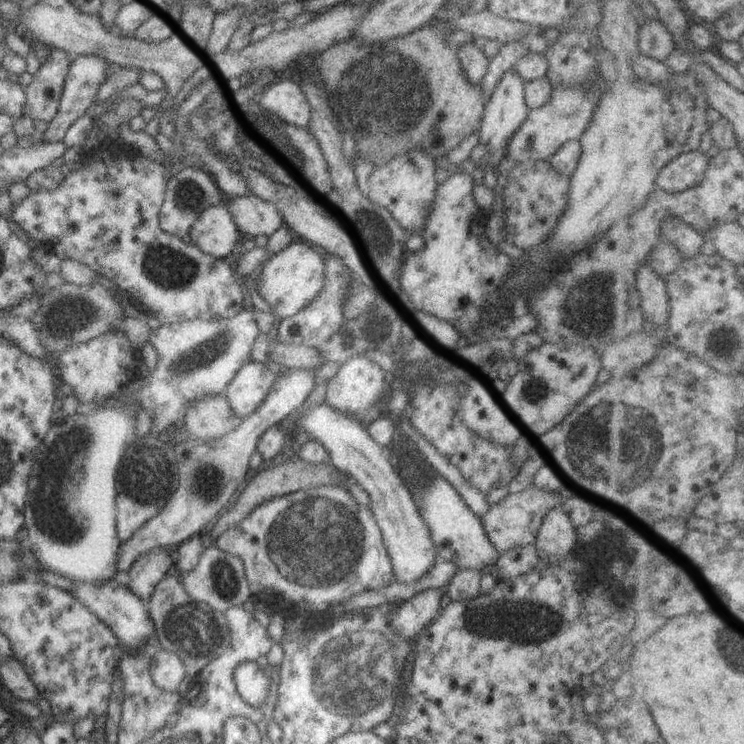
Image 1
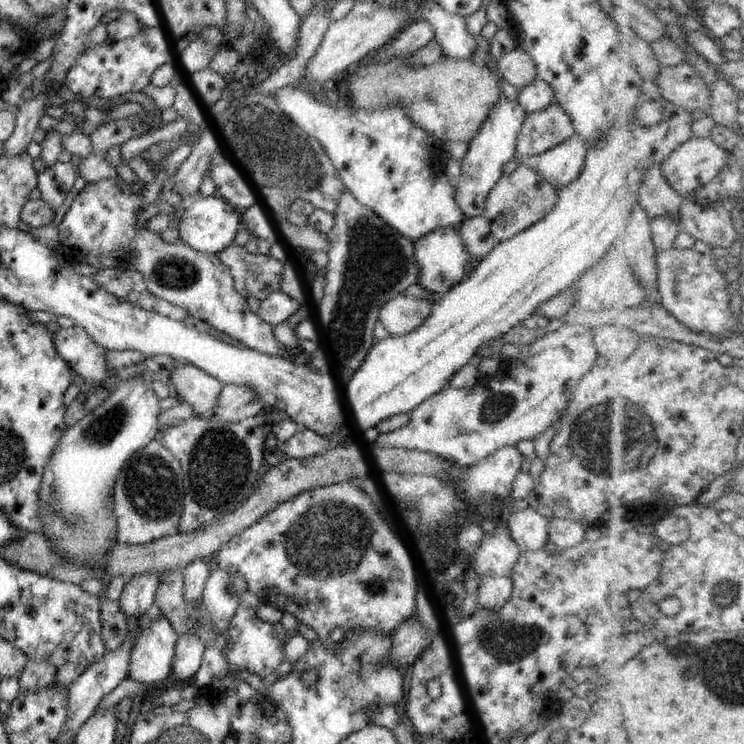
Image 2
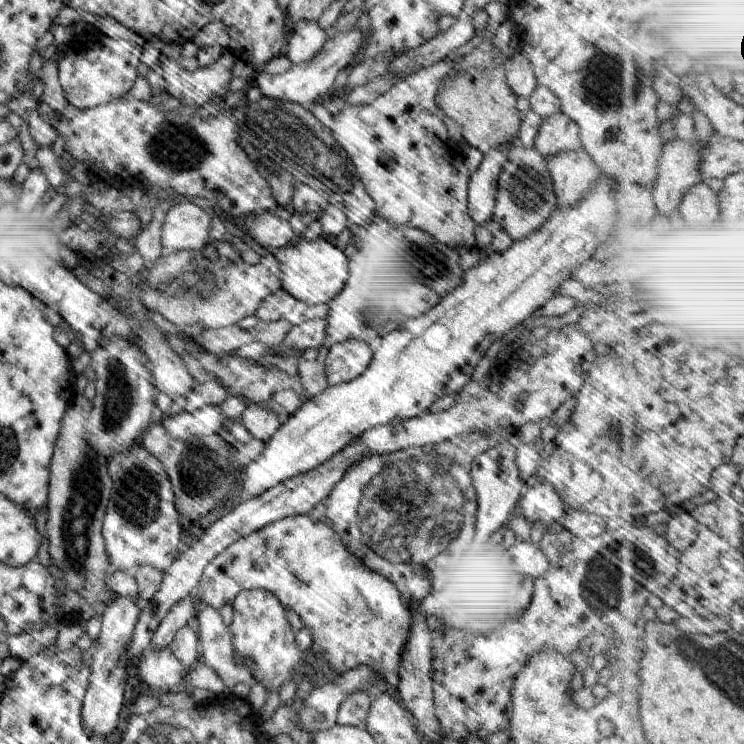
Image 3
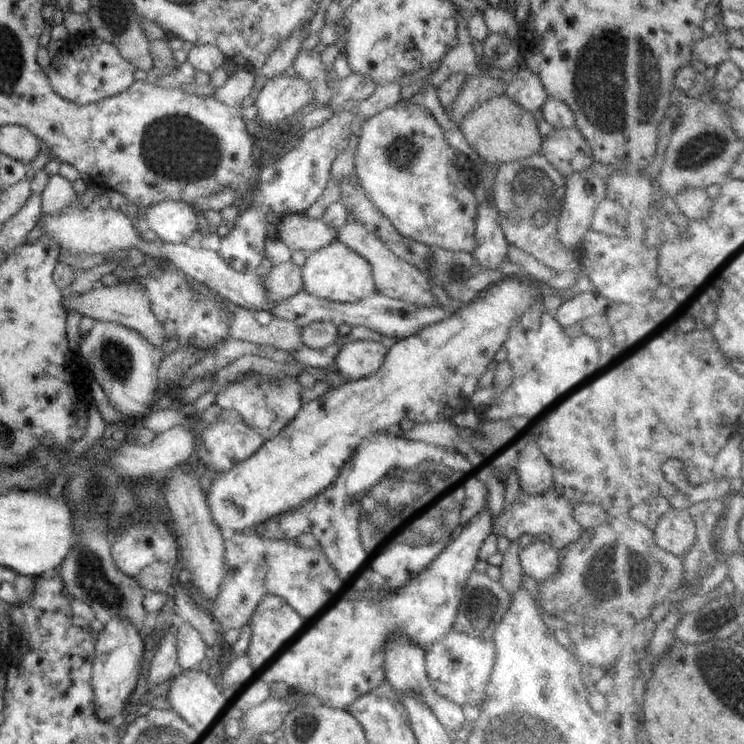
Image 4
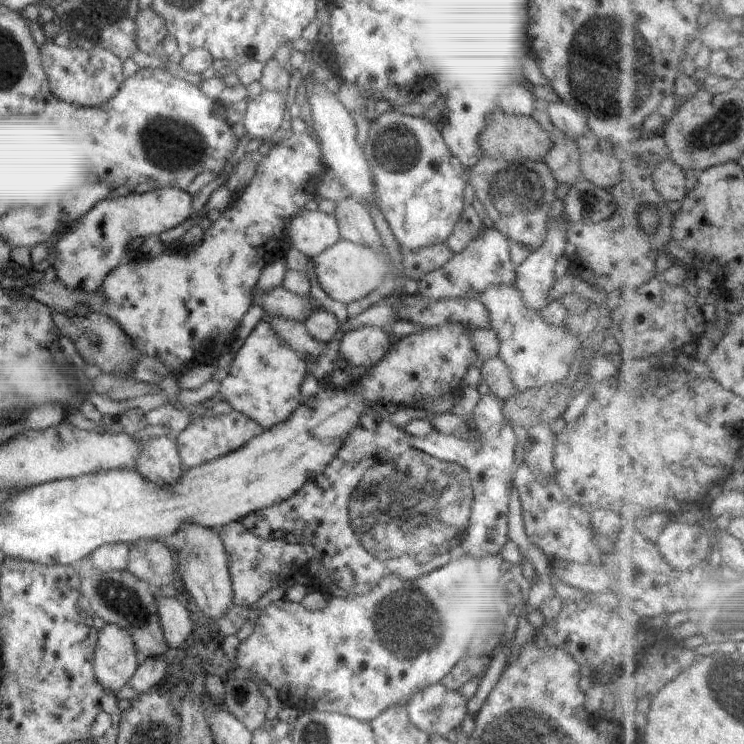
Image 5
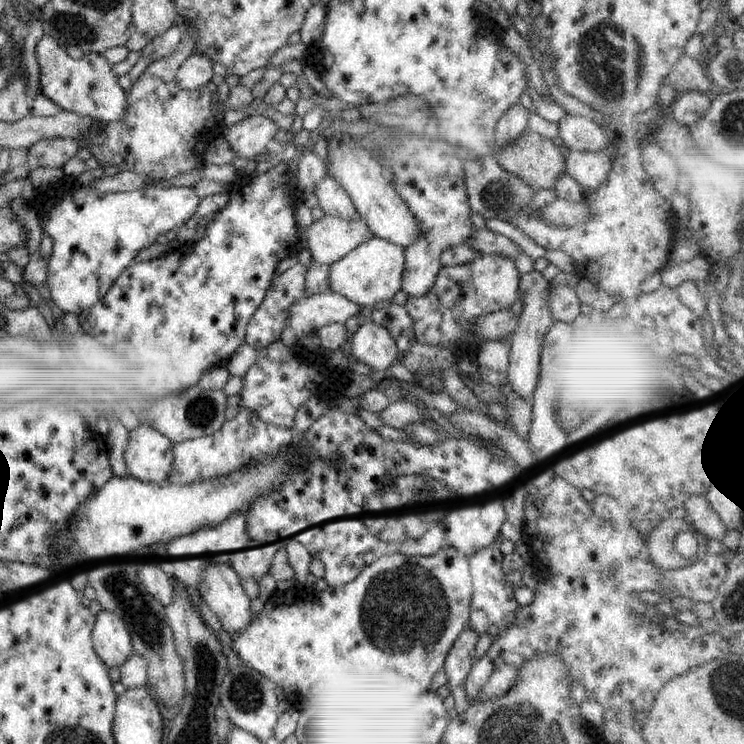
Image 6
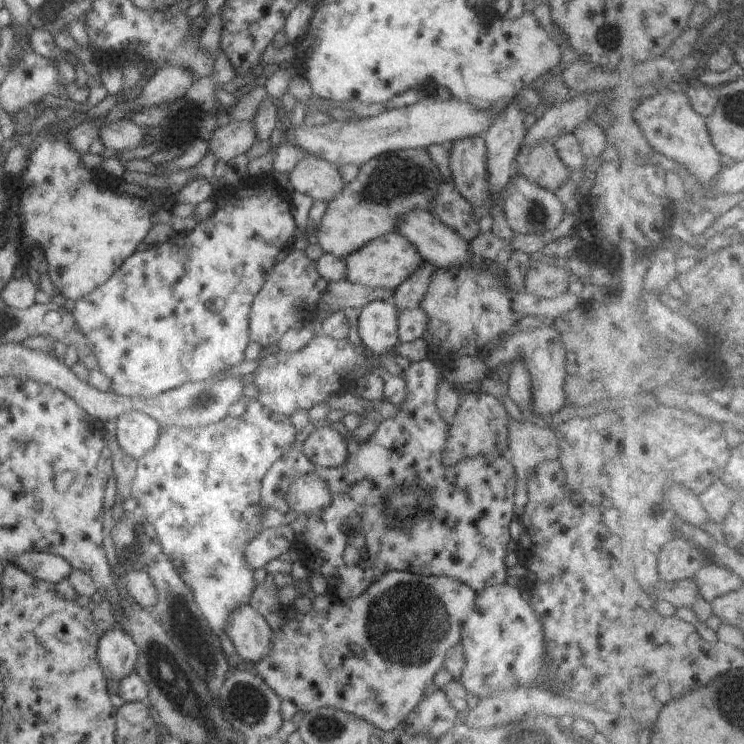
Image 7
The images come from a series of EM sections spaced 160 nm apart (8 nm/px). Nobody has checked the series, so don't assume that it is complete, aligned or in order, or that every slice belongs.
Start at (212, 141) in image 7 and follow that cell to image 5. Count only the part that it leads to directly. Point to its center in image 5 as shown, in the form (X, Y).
(264, 112)

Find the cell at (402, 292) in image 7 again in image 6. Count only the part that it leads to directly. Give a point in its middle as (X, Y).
(429, 176)

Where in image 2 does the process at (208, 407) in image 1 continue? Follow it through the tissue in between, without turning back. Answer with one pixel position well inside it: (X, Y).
(196, 389)

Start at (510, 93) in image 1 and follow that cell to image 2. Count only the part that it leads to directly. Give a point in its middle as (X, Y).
(493, 146)

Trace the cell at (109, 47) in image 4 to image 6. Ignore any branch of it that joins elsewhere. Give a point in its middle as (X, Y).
(87, 87)

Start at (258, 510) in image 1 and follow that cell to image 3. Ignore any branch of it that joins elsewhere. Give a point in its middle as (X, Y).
(356, 618)

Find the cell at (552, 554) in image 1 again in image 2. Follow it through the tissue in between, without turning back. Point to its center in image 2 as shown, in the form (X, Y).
(529, 530)

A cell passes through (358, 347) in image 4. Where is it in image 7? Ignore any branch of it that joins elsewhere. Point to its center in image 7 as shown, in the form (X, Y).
(378, 322)

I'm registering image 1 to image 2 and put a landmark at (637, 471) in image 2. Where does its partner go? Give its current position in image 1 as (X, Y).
(633, 480)

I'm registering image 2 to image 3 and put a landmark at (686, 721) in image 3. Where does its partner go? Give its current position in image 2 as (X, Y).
(674, 726)

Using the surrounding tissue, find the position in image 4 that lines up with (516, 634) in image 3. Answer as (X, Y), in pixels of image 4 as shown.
(509, 627)

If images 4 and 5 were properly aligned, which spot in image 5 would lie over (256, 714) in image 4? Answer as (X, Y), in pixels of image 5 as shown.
(266, 725)

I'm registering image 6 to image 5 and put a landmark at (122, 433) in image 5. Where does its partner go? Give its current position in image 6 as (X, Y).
(125, 444)

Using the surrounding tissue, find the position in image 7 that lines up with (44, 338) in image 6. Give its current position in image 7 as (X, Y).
(42, 331)

